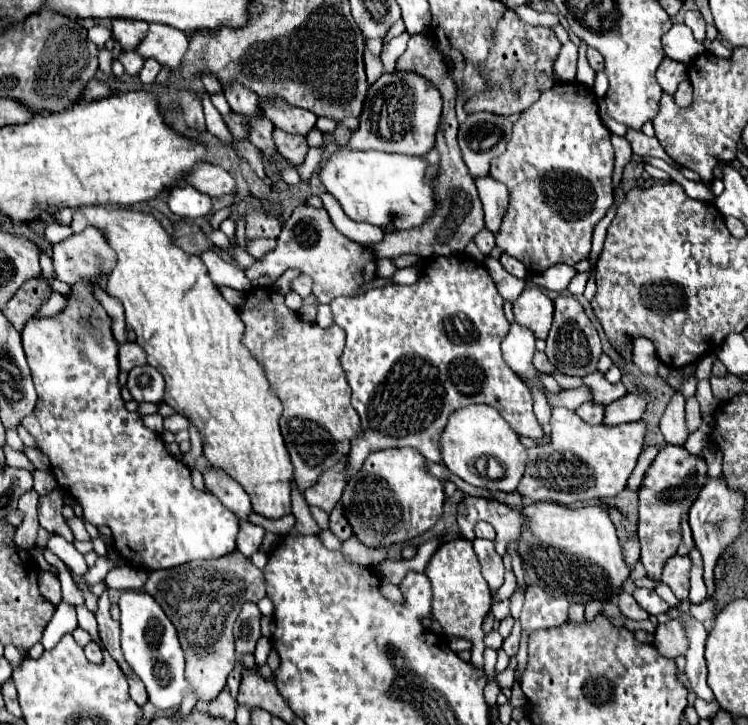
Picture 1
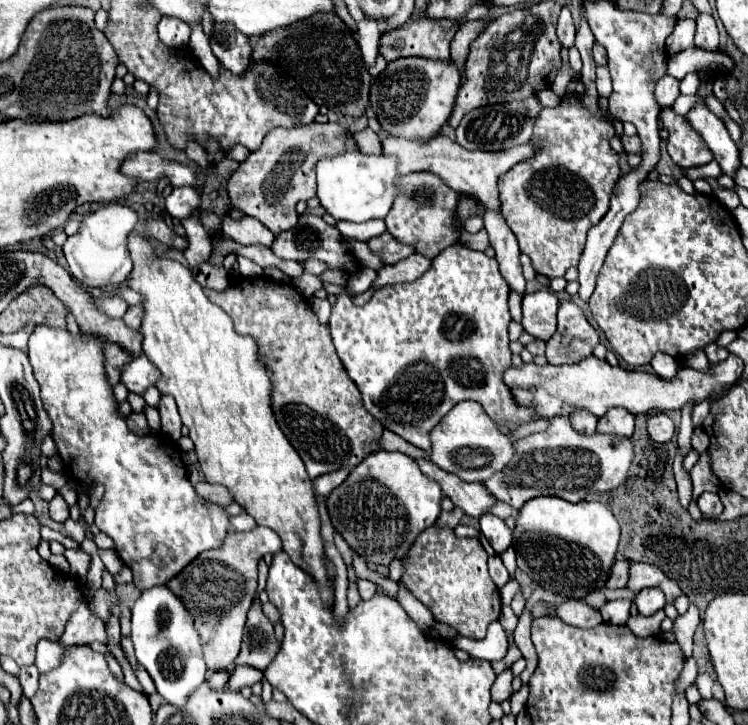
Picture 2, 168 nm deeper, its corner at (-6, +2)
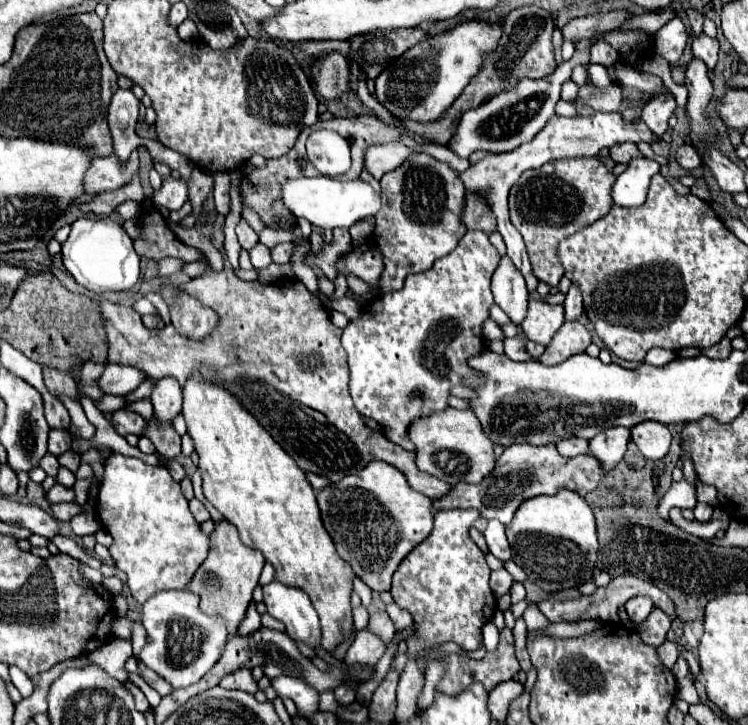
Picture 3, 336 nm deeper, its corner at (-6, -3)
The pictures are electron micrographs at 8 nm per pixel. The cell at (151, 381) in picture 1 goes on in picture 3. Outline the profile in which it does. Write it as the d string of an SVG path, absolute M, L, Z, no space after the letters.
M108 363L104 373L98 379L98 387L102 393L126 395L134 391L142 381L144 381L144 373L140 369L118 365L118 363Z

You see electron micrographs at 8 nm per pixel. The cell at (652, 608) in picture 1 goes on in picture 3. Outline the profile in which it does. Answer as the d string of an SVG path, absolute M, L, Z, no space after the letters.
M632 597L630 601L626 601L624 607L634 623L642 623L650 615L654 603L648 597Z

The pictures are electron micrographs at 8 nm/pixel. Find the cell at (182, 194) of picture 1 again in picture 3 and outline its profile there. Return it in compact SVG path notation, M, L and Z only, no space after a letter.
M166 177L162 179L162 187L154 191L152 195L152 203L158 207L166 207L168 211L180 209L188 199L186 193L186 183L184 179L174 179L174 177Z

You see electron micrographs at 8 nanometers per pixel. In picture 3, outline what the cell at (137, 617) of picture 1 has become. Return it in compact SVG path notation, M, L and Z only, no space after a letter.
M188 589L182 591L158 591L142 609L142 625L152 643L144 645L140 661L154 669L160 677L170 681L174 689L190 687L200 681L220 659L228 641L226 623L222 617L212 617L200 611L200 597Z

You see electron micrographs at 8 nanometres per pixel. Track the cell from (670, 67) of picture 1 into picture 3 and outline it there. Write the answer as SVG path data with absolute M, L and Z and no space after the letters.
M662 95L652 99L644 109L642 109L642 121L656 133L656 135L664 135L668 129L668 119L672 117L676 109L676 101L674 95Z

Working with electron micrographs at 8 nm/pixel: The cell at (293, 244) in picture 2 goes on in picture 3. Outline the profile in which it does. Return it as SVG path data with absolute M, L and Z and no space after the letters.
M282 243L282 245L276 245L274 249L270 249L272 253L272 261L278 263L278 265L284 265L290 261L292 257L292 245L290 243Z

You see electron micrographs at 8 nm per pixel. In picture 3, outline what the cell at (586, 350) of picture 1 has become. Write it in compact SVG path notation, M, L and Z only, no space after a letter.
M566 321L546 345L546 351L540 357L542 365L558 365L576 353L584 353L590 345L590 333L578 321Z

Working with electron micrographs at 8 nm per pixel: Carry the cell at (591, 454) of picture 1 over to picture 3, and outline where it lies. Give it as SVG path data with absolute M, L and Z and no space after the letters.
M510 445L504 449L500 459L496 461L490 475L482 479L478 485L470 485L460 481L446 493L444 497L432 499L436 509L476 509L484 519L498 519L500 523L510 523L516 509L522 501L532 499L536 495L554 495L558 487L566 487L570 491L578 491L582 497L596 489L604 479L604 471L590 455L580 455L574 459L564 459L558 455L554 445Z

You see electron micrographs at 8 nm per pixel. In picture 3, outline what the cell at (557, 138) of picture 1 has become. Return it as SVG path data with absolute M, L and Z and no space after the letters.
M594 157L556 159L538 169L528 169L510 189L510 221L522 233L532 263L532 273L556 287L562 279L562 265L556 255L558 243L592 225L612 209L612 185L616 177Z

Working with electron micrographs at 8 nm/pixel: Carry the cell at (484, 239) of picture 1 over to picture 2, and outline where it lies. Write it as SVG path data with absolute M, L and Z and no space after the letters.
M483 228L476 234L470 234L463 230L459 239L461 244L478 251L484 251L489 246L489 238L486 230Z

